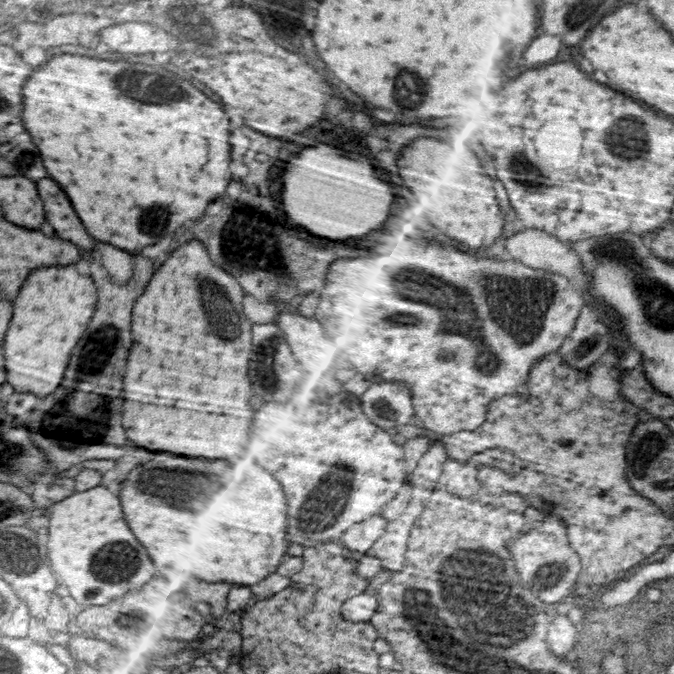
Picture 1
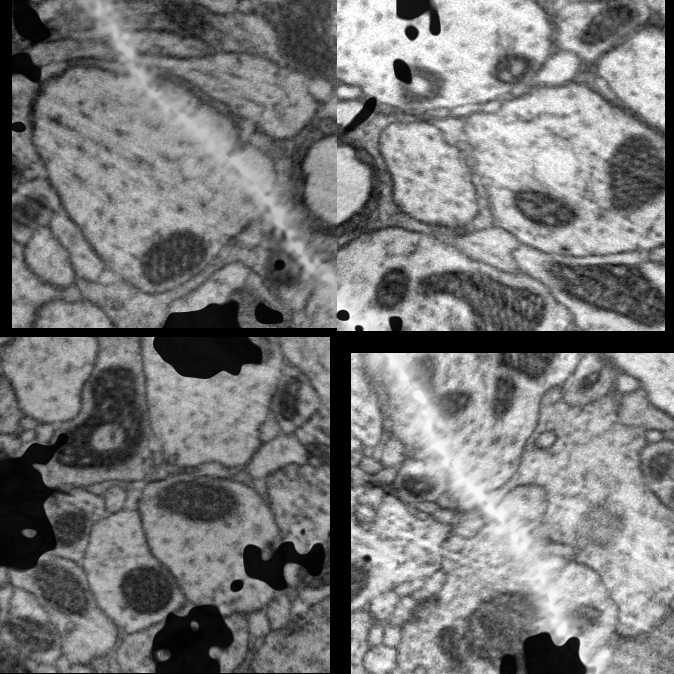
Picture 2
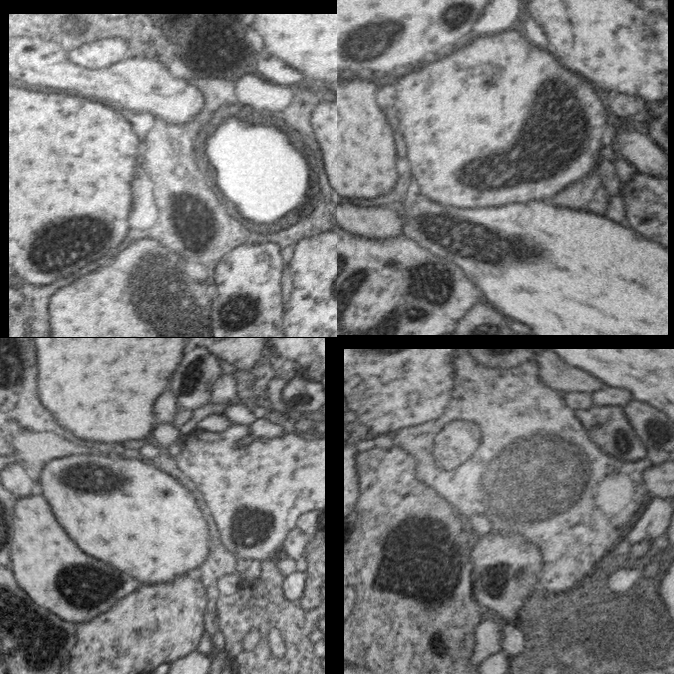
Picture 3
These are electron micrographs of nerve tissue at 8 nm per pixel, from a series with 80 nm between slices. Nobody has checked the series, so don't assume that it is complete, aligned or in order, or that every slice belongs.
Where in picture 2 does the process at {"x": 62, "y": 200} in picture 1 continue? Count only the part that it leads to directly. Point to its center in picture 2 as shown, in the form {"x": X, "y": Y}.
{"x": 87, "y": 264}

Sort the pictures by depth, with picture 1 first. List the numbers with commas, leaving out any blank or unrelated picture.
1, 2, 3

